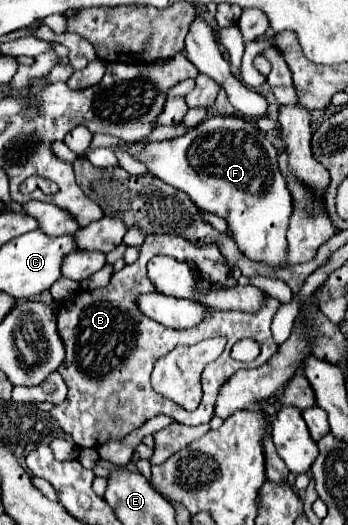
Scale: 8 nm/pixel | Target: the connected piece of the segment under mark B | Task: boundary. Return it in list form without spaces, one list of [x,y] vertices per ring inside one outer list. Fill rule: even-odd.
[[[149,235],[141,247],[141,255],[133,265],[125,265],[121,271],[113,273],[107,287],[81,291],[67,303],[61,303],[57,309],[57,331],[65,345],[65,359],[59,365],[59,373],[69,387],[67,399],[55,405],[49,415],[57,421],[57,425],[73,437],[77,447],[101,447],[109,439],[123,439],[133,429],[145,425],[155,415],[167,415],[183,425],[201,425],[209,423],[215,415],[215,401],[221,385],[243,367],[259,367],[273,357],[277,351],[275,341],[271,337],[271,319],[279,309],[279,301],[269,297],[265,301],[265,309],[257,313],[241,313],[241,311],[217,311],[213,307],[207,309],[201,325],[191,327],[187,331],[173,331],[165,325],[155,323],[153,319],[139,313],[135,299],[143,293],[155,291],[153,283],[147,277],[147,261],[155,255],[171,255],[178,261],[184,261],[191,270],[199,291],[210,291],[231,288],[237,285],[240,270],[237,266],[227,265],[225,257],[219,253],[217,245],[197,247],[183,237],[173,235]],[[223,335],[227,337],[227,347],[215,363],[209,363],[201,374],[203,396],[199,409],[185,411],[181,405],[171,399],[159,395],[151,387],[151,371],[159,357],[167,355],[177,345],[199,343],[203,339]],[[243,337],[251,337],[261,345],[261,355],[251,363],[239,363],[231,359],[231,347]]]

